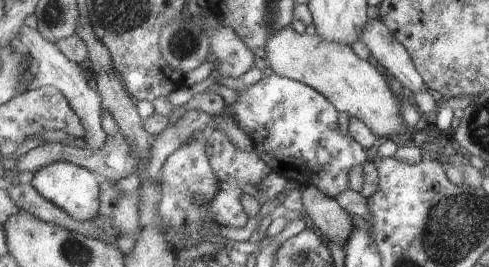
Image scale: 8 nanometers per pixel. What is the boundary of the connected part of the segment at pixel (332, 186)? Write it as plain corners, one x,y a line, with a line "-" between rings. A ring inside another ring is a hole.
273,73
263,76
255,84
238,92
237,100
228,106
231,116
250,137
253,148
273,171
301,186
313,185
329,198
336,198
350,189
349,170
354,166
367,164
367,150
349,134
342,134
339,128
339,111
323,93
309,85

